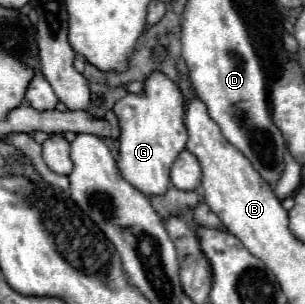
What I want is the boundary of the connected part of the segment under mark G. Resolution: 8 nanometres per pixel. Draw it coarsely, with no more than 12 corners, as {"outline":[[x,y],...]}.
{"outline":[[154,70],[112,110],[118,168],[164,194],[188,140],[186,98]]}

